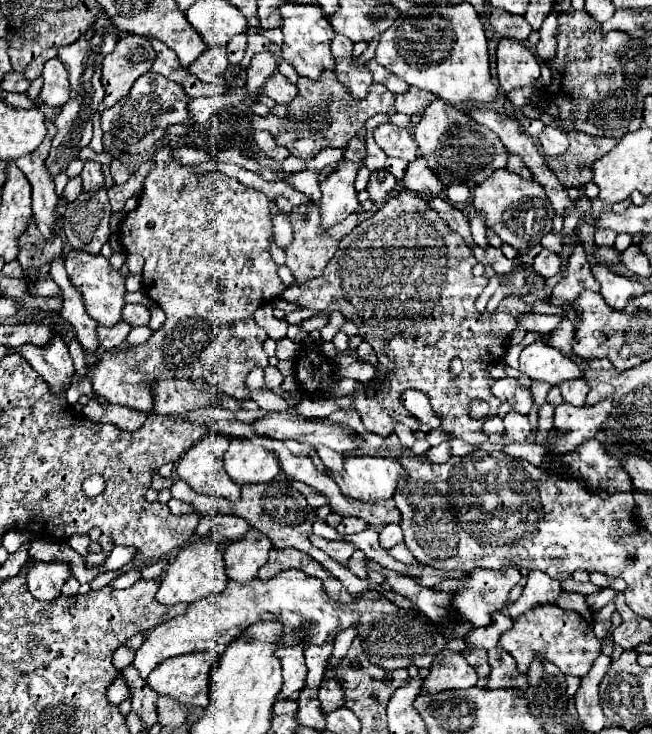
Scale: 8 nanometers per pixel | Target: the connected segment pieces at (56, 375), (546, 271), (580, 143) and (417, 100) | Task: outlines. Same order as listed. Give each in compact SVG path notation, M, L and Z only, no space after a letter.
M59 334L53 336L47 348L23 344L15 352L21 354L45 378L53 394L67 392L67 388L71 386L71 378L75 376L75 366Z
M543 248L543 250L537 254L537 258L533 260L533 268L535 268L535 272L537 272L539 276L551 278L551 276L555 276L555 274L559 272L559 268L561 268L561 258L559 258L555 252Z
M571 132L565 156L545 156L543 162L547 162L547 166L557 174L561 184L581 188L593 180L591 164L599 160L603 154L607 154L615 144L617 140L613 138L593 138L581 132Z
M411 88L409 92L405 94L399 94L397 96L397 102L395 102L395 108L397 112L403 112L403 114L423 114L425 108L435 100L437 96L431 94L431 92L423 92L419 88Z

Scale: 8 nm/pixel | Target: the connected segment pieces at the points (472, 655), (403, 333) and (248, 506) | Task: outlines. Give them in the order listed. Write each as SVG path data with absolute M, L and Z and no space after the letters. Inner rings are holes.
M473 650L473 652L461 652L463 658L477 670L479 682L477 686L485 686L487 678L489 678L489 664L487 664L487 650Z
M401 192L397 198L391 198L389 202L385 202L381 210L377 210L371 218L363 220L351 234L347 234L347 236L341 240L341 246L339 246L337 254L333 256L333 260L327 264L325 272L323 272L319 278L307 280L307 282L303 282L303 284L295 284L295 282L293 282L293 284L283 292L283 296L281 296L283 300L293 302L293 304L299 304L299 306L303 306L303 308L311 308L311 310L337 310L337 312L341 312L347 320L351 320L351 322L357 324L357 336L361 336L365 342L369 342L369 344L375 348L375 354L377 354L377 360L379 360L377 366L375 366L375 372L377 372L377 374L375 374L375 380L373 380L375 384L371 384L371 382L367 384L359 382L355 392L353 392L355 402L351 404L351 406L361 404L361 408L351 408L351 410L355 410L355 412L359 414L359 418L361 418L361 422L365 424L367 432L373 432L373 434L379 434L379 436L389 436L389 434L393 434L393 426L395 426L397 422L409 426L412 431L420 430L418 420L412 414L409 414L403 404L401 404L401 400L399 400L399 396L401 396L403 390L415 388L415 390L421 390L423 394L427 394L427 398L431 400L431 406L433 406L435 414L441 416L441 420L443 420L443 426L441 426L441 428L443 428L447 434L451 434L451 436L455 436L455 438L461 438L461 440L465 440L465 442L471 442L471 444L483 444L483 442L487 442L487 434L483 432L485 420L483 420L483 418L481 418L481 420L471 418L471 414L469 414L469 404L471 404L473 398L481 398L481 400L488 402L490 405L487 418L497 416L497 408L499 408L501 402L491 394L491 384L495 382L495 378L491 378L491 376L487 374L487 370L489 370L489 366L493 366L499 358L503 358L503 354L507 352L507 338L509 338L509 334L517 328L517 316L519 316L521 312L533 312L533 308L529 308L519 296L513 294L513 296L505 298L505 300L501 302L501 308L497 308L495 312L477 312L477 308L475 308L475 298L481 294L481 290L487 286L489 280L487 280L485 276L475 278L475 276L471 274L471 268L473 268L473 266L475 266L475 258L473 258L471 250L465 246L465 240L463 240L457 232L453 232L443 218L439 218L439 214L429 206L429 202L427 202L423 196L415 196L413 192ZM453 358L461 358L461 362L463 362L463 370L461 370L459 376L453 376L453 374L451 374L451 360L453 360Z
M281 474L277 476L271 484L259 484L259 490L255 492L251 486L245 486L243 488L243 498L239 502L229 502L225 498L207 498L203 494L197 494L189 484L185 484L183 480L177 480L171 488L171 496L177 498L177 500L185 500L189 504L195 506L197 512L201 514L235 514L235 516L241 516L245 518L253 528L261 530L263 534L267 534L271 538L271 542L275 544L275 548L297 548L305 554L309 554L311 558L315 558L317 562L323 564L323 568L327 568L337 580L341 580L341 584L347 588L349 594L353 596L359 596L363 594L365 590L371 590L371 584L369 580L361 580L357 578L349 568L345 568L343 564L335 562L333 558L329 558L325 552L321 552L319 548L315 548L311 542L309 542L309 534L311 534L311 528L313 528L313 522L317 520L317 514L315 514L315 508L311 508L307 504L307 500L295 490L291 488L291 484L287 482L287 478Z

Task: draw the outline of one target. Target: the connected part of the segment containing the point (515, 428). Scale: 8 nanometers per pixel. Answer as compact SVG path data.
M511 410L511 412L507 412L507 416L503 420L505 420L505 432L507 432L509 438L513 438L517 442L523 442L529 436L531 424L529 424L527 416Z

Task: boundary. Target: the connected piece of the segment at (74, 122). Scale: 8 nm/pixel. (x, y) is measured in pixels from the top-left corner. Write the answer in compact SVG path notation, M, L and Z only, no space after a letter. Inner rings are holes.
M99 20L87 34L83 34L75 44L71 46L61 46L59 48L59 58L63 60L67 72L69 72L69 82L71 82L71 100L59 110L55 124L57 124L57 134L51 144L51 152L47 158L47 168L51 174L59 174L61 170L67 168L71 160L77 158L77 152L85 148L91 140L93 128L91 128L91 118L103 100L103 84L101 84L101 60L105 54L113 52L117 44L117 38L113 34L113 28L109 26L109 20Z

